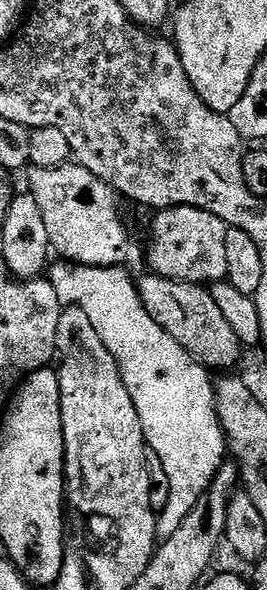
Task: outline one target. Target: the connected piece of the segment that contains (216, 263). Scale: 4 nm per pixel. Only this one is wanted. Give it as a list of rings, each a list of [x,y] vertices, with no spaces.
[[[167,207],[159,210],[150,227],[151,272],[166,276],[167,279],[181,279],[184,283],[213,285],[223,282],[228,273],[228,228],[226,222],[210,211],[195,207]]]

